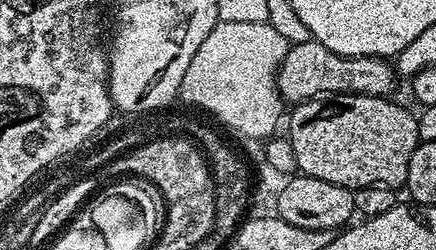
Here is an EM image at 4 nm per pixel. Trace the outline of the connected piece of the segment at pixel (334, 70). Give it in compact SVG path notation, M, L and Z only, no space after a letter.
M308 40L290 47L277 71L277 90L282 101L296 106L305 100L332 98L334 96L383 96L394 95L399 77L394 65L380 56L340 56L327 50L318 40Z

